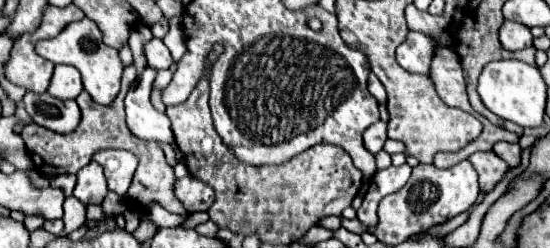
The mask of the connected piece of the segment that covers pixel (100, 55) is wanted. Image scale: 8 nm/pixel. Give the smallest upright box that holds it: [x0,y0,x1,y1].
[36,19,122,105]

